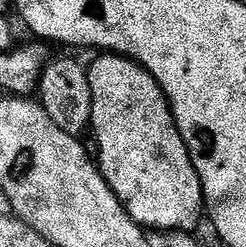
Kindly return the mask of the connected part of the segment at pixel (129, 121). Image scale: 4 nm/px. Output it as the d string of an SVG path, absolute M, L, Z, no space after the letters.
M100 53L97 59L87 64L90 81L90 101L92 102L92 122L90 135L96 138L100 150L98 166L108 187L116 194L124 211L141 228L153 231L179 231L191 228L191 223L202 215L204 192L200 189L200 178L188 156L186 145L172 121L172 111L168 108L168 98L147 70L115 53Z

